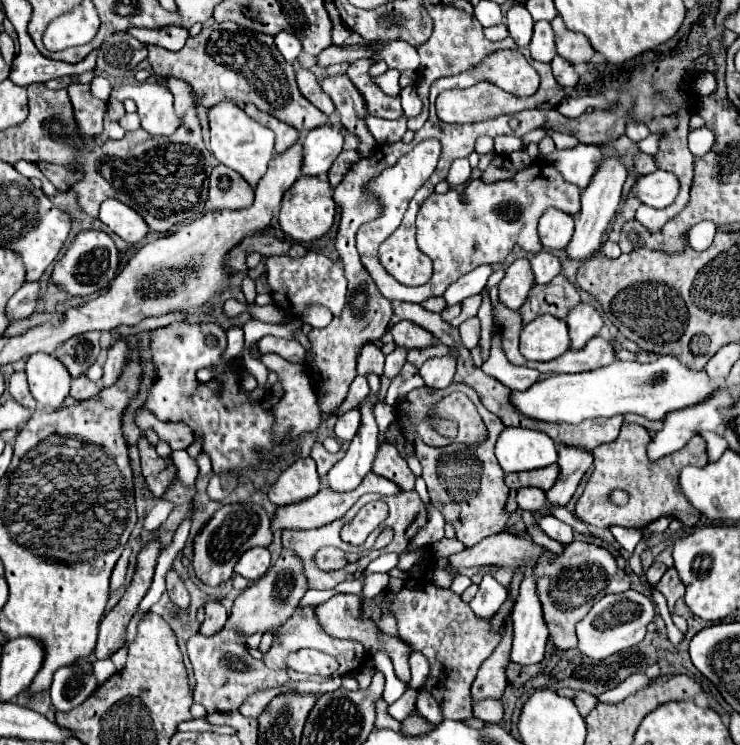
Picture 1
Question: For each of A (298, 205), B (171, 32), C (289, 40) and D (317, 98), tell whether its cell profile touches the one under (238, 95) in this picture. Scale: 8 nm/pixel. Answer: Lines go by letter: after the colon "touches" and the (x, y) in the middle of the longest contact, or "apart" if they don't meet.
A: apart
B: touches (169, 49)
C: touches (281, 52)
D: touches (307, 99)

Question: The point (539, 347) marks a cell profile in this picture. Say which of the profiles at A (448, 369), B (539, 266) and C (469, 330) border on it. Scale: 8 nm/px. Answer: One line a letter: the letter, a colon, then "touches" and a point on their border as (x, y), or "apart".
A: apart
B: apart
C: apart

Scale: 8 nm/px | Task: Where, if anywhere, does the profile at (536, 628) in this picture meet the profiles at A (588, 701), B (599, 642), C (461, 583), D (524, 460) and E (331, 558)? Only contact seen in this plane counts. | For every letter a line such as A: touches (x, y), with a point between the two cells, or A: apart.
A: apart
B: apart
C: apart
D: apart
E: apart

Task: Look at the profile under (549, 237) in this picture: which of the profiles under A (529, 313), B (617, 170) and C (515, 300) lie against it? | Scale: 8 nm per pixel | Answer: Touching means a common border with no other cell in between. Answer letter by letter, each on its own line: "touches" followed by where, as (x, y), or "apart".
A: apart
B: touches (572, 235)
C: apart

